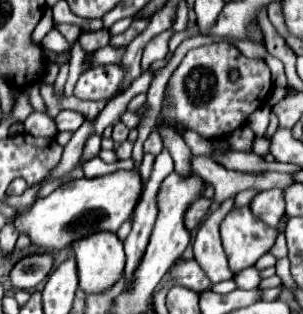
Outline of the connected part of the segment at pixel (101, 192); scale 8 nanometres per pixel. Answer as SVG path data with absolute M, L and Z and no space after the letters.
M118 170L98 178L82 178L62 184L50 196L38 200L24 216L16 220L16 228L26 232L30 240L46 250L62 250L74 240L94 232L116 232L124 220L130 218L134 206L142 196L142 178L138 172Z

